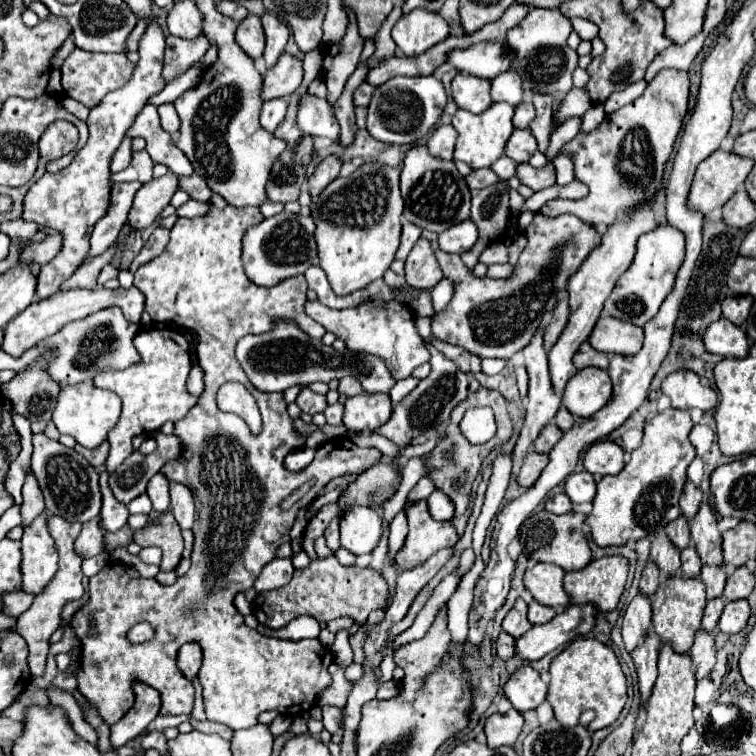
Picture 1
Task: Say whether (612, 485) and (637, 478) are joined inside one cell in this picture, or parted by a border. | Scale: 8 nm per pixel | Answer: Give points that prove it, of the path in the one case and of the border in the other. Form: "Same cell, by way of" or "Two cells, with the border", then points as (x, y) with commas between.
Same cell, by way of (625, 482)

